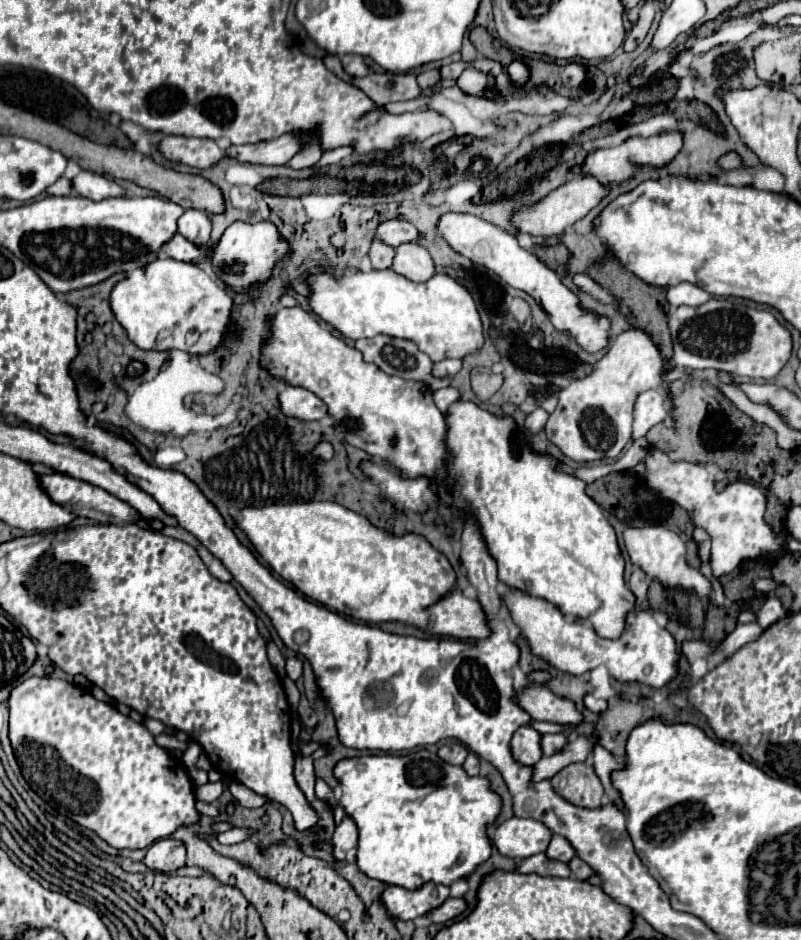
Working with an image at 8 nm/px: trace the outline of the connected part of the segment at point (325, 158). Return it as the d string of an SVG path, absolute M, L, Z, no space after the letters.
M343 146L336 148L331 151L326 151L323 153L320 161L313 165L312 168L320 169L322 167L339 163L344 157L351 155L353 152L353 148L349 146Z

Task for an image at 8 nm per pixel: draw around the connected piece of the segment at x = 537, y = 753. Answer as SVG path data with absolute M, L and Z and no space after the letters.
M528 723L522 725L512 737L512 753L522 765L536 765L542 759L542 735Z

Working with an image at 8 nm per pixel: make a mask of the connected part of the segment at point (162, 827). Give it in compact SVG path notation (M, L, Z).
M32 677L12 689L10 741L24 779L52 809L70 817L78 825L94 831L116 849L144 849L162 837L170 837L178 827L200 821L192 779L176 757L154 743L142 723L122 715L112 705L92 697L88 689L76 687L56 677Z

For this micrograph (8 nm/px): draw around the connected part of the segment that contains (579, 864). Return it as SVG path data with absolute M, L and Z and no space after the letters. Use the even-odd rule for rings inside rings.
M574 857L570 863L570 869L572 869L572 875L576 877L576 879L582 879L582 881L586 881L586 879L590 879L592 875L596 875L596 871L586 863L586 861L582 861L580 857Z

